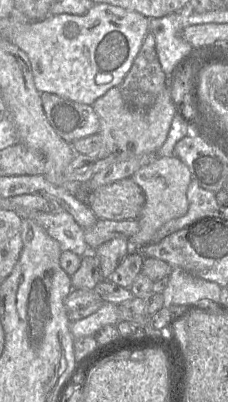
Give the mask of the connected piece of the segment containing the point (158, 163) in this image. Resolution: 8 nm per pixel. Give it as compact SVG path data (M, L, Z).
M173 155L153 159L134 172L131 178L143 190L145 202L139 213L139 230L129 239L134 248L142 248L151 243L152 236L165 222L187 210L186 192L191 181L191 174L188 167Z

